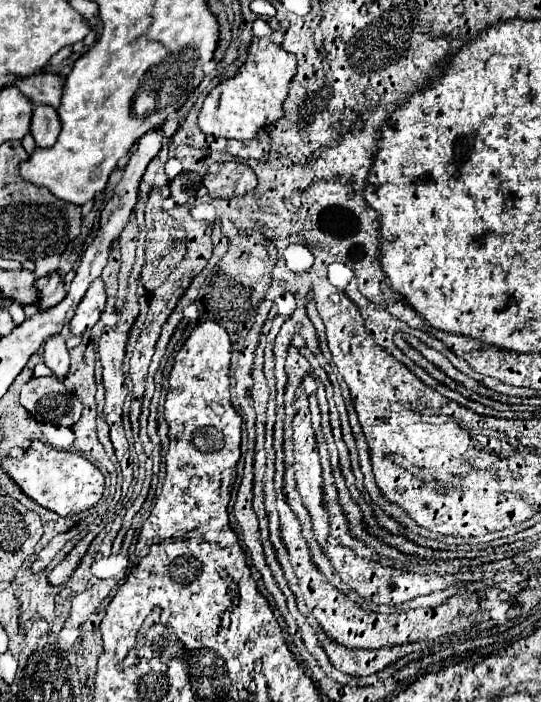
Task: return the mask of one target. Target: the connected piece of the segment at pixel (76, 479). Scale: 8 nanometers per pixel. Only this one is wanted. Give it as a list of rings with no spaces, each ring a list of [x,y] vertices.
[[[34,440],[20,458],[6,456],[2,460],[2,472],[8,474],[28,498],[60,516],[92,510],[104,492],[104,476],[92,462],[74,452],[56,450],[40,440]]]

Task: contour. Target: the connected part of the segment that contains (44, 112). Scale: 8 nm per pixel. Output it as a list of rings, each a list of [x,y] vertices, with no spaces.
[[[36,106],[32,116],[32,136],[36,140],[38,148],[50,148],[54,146],[58,134],[60,134],[60,118],[58,112],[48,106]]]

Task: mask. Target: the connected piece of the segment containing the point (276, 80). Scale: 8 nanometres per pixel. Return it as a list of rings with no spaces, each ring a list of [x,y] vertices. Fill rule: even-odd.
[[[264,20],[254,22],[254,38],[246,64],[236,72],[234,78],[218,84],[204,100],[198,116],[200,130],[216,138],[252,140],[256,134],[284,116],[284,100],[288,96],[290,82],[296,74],[296,56],[280,48],[272,40],[272,28]]]

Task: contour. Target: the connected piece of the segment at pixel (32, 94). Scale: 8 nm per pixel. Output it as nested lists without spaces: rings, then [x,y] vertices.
[[[32,74],[28,78],[16,80],[16,88],[22,90],[28,98],[34,100],[34,104],[48,104],[52,108],[60,106],[62,98],[62,88],[64,88],[64,78],[58,74]]]

